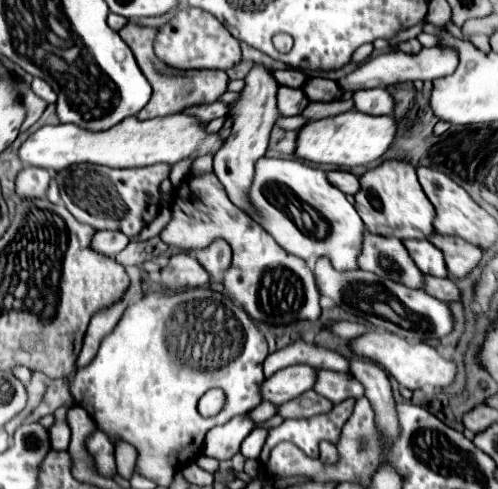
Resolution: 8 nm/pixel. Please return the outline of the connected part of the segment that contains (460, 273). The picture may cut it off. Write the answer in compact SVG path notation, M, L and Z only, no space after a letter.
M432 232L432 236L428 236L428 242L442 250L448 272L452 272L456 278L464 278L472 268L478 266L482 258L482 250L470 242L464 242L462 238L440 238L440 234Z

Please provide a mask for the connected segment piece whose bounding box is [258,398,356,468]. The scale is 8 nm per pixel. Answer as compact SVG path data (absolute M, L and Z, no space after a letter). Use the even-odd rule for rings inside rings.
M356 400L334 404L328 414L320 414L320 418L304 418L304 420L284 420L278 428L270 430L266 436L266 442L262 446L262 452L258 456L260 468L268 466L270 450L288 440L294 442L306 456L318 458L318 442L328 440L330 444L336 444L336 438L340 438L340 430L344 422L352 414L352 406Z

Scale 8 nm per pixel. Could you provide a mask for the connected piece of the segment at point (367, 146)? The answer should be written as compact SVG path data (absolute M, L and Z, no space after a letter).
M348 110L344 114L328 116L322 120L306 122L298 130L296 158L316 162L316 164L336 164L336 166L360 166L380 158L392 144L396 134L396 122L392 116L370 116L358 110Z

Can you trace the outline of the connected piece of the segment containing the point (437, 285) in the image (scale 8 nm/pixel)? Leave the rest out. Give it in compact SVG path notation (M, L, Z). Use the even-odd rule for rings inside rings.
M424 276L424 292L442 300L442 302L450 302L450 300L458 300L460 292L456 288L456 284L448 278L432 278L432 276Z

